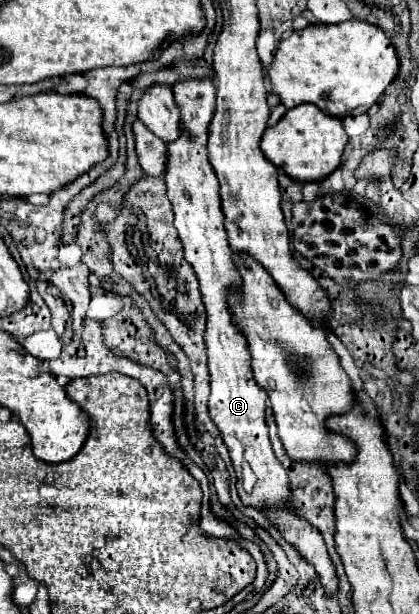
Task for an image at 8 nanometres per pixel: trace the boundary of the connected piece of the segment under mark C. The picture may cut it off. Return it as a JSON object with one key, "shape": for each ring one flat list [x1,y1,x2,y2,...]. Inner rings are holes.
{"shape":[[213,79,177,83,177,91,173,91,173,95,181,109,181,125,185,127,185,133,177,141,167,145,169,167,165,171,165,183,167,183,169,201,175,211,175,227,185,247,185,259,191,263,199,279,199,291,207,309,205,343,207,343,209,373,211,373,209,413,215,425,219,427,225,445,229,447,231,461,239,477,237,491,241,501,245,505,255,505,263,509,265,515,269,515,275,521,277,529,285,535,285,539,297,547,297,551,305,557,307,563,315,567,327,595,333,595,337,589,337,573,333,561,327,555,327,547,323,543,321,533,311,523,305,523,305,519,293,515,293,511,285,507,285,503,289,501,289,479,287,479,287,471,275,459,267,435,267,423,265,423,267,393,265,389,257,387,257,383,253,381,249,345,241,329,233,323,233,313,229,307,229,291,231,289,237,291,241,287,241,275,233,265,231,259,233,251,227,243,225,227,223,227,219,181,207,159,207,129,215,113],[241,463,243,483,241,483]]}

